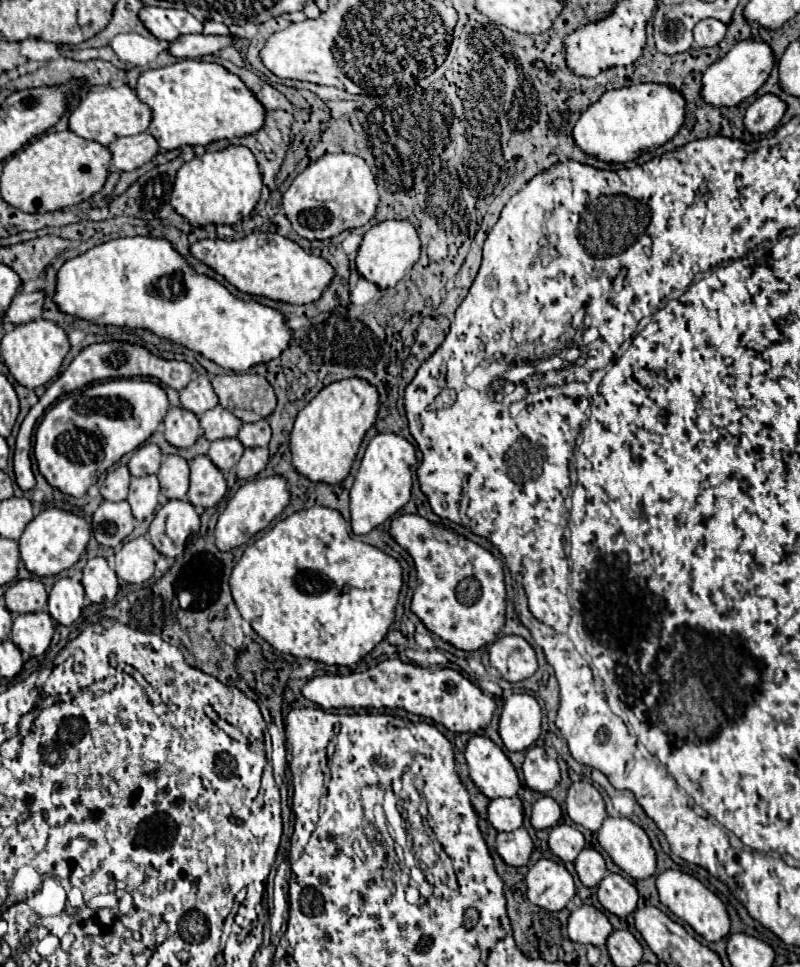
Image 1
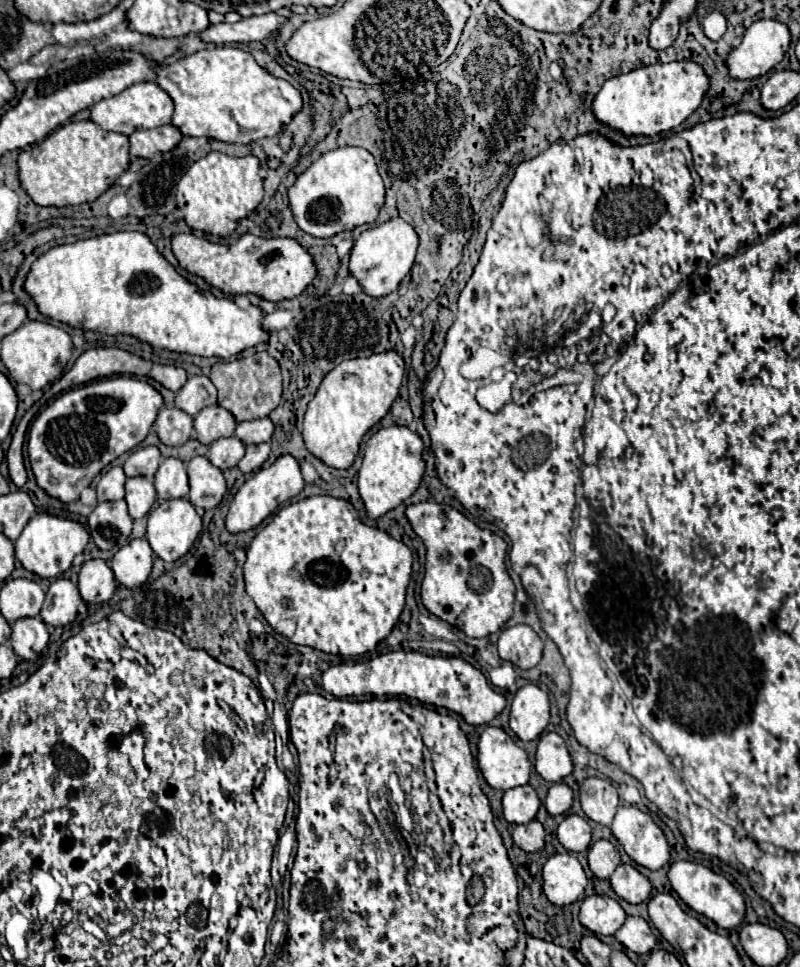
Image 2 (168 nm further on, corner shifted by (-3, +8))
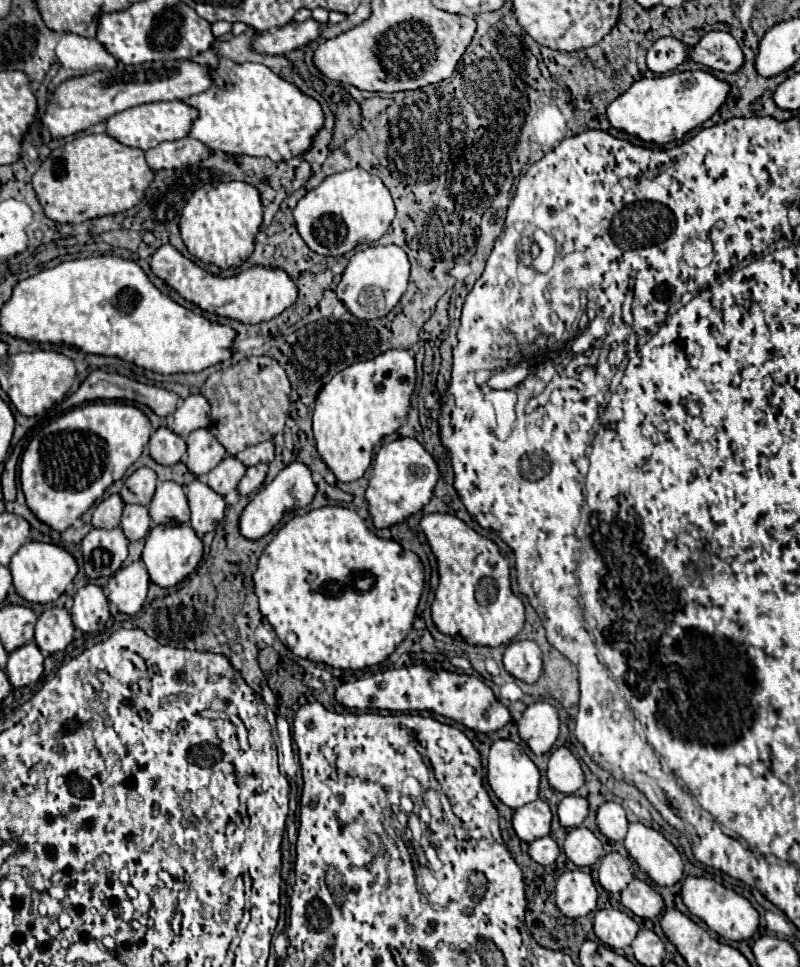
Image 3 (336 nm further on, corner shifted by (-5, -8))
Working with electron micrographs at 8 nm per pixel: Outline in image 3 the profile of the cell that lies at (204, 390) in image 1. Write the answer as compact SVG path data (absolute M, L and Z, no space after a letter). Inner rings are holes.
M191 394L173 412L169 418L169 428L179 434L181 438L187 438L193 430L207 428L209 426L209 402L203 394Z

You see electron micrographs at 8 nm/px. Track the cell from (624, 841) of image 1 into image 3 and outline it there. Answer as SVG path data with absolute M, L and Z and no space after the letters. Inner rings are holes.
M635 822L625 836L629 856L659 886L673 886L683 878L683 860L677 848L657 830Z

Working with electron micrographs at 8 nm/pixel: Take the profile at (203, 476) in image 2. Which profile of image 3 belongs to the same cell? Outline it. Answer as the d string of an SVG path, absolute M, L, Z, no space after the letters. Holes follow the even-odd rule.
M197 478L185 486L185 492L191 508L189 524L197 532L197 536L203 538L207 532L213 532L221 522L225 512L225 500Z

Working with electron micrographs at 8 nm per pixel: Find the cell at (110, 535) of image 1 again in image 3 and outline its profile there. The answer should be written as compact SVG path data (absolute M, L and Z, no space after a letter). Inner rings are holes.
M93 528L81 542L85 576L89 580L111 578L127 558L127 544L121 528Z

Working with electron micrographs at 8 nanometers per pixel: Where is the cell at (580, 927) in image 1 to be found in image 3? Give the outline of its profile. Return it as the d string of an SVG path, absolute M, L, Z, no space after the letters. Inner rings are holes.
M597 910L593 918L597 938L613 950L627 948L639 934L639 924L625 912L619 910Z

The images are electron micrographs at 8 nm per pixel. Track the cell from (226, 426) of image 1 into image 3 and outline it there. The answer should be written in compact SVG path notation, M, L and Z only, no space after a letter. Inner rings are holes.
M199 428L191 432L187 438L187 470L193 476L203 476L211 472L223 458L225 448L215 440L215 436L207 428Z

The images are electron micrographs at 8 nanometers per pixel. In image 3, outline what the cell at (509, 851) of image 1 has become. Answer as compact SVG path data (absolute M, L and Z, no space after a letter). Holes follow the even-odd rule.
M543 836L543 838L535 840L535 842L529 846L529 856L531 856L535 862L539 862L539 864L549 866L549 864L553 864L553 862L557 860L557 856L559 856L559 846L557 846L557 842L555 842L551 836Z

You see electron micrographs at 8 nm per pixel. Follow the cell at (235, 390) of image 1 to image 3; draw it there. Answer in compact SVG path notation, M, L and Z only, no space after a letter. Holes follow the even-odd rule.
M247 356L237 364L213 372L203 388L203 396L211 404L209 432L217 442L235 456L241 448L271 440L285 426L289 410L289 380L279 362L271 356Z

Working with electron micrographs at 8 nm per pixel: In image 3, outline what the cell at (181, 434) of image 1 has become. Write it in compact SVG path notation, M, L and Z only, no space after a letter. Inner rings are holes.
M159 428L151 434L149 440L149 456L163 466L173 466L185 458L187 444L181 436L171 432L169 428Z

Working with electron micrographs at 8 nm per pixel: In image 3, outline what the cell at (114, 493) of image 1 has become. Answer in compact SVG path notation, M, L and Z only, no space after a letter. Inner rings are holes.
M111 494L105 500L101 500L95 510L93 510L93 528L117 528L121 522L121 510L123 510L123 500L119 494Z

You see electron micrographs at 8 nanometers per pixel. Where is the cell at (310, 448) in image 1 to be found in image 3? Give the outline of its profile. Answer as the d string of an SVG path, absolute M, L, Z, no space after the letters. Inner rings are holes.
M391 348L373 360L357 362L337 372L321 388L313 412L313 434L323 462L339 480L361 478L371 464L375 444L405 424L415 384L415 358L407 350Z

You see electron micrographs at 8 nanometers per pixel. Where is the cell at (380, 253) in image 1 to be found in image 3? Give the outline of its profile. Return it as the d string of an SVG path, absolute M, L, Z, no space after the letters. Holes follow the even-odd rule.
M369 246L365 250L355 252L341 276L341 282L337 284L337 298L347 306L347 310L361 318L361 320L373 320L373 318L383 318L387 316L393 306L399 302L399 298L407 290L407 280L409 280L409 260L407 254L395 246Z

